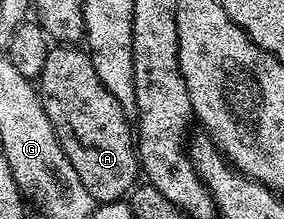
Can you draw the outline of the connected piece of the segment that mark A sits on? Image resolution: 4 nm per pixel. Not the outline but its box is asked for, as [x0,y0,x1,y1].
[39,44,139,203]

